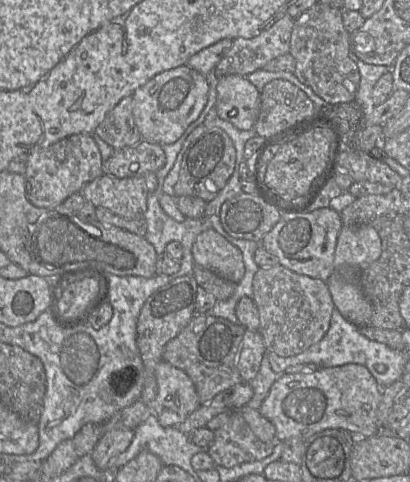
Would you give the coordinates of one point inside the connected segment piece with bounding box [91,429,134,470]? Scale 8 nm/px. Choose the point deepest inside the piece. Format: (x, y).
(112, 443)

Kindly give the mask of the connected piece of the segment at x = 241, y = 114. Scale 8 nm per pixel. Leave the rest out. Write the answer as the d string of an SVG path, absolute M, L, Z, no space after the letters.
M226 75L216 81L217 113L239 130L254 128L260 112L260 92L246 76Z

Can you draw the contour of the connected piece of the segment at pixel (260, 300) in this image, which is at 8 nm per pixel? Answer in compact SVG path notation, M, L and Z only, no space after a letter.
M281 264L258 269L253 278L252 299L258 309L259 332L266 351L282 357L300 354L319 342L336 308L326 281L298 274Z

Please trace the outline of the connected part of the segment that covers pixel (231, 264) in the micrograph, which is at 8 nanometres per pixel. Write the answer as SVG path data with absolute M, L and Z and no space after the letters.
M214 229L200 233L192 245L194 265L238 283L245 274L241 251Z

